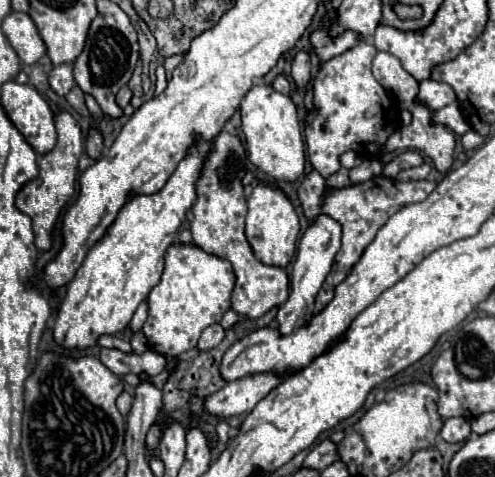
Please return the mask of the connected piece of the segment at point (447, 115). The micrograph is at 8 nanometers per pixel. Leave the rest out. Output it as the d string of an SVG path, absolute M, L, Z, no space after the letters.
M454 100L452 104L448 104L446 108L440 108L438 112L434 112L432 120L436 124L444 124L448 126L452 132L456 134L466 134L470 130L470 124L464 120L462 112L460 112L460 104Z

